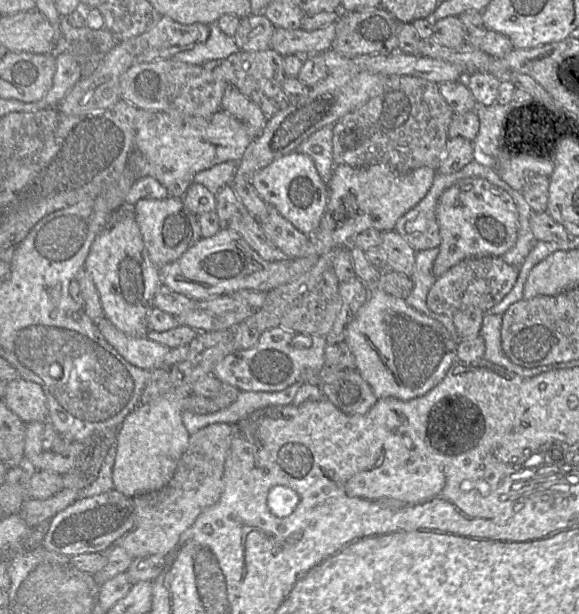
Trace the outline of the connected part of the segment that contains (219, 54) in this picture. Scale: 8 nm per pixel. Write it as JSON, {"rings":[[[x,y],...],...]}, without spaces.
{"rings":[[[216,22],[209,25],[209,30],[209,37],[204,43],[179,52],[172,58],[187,64],[202,66],[211,60],[222,61],[239,51],[233,37],[226,35]]]}

